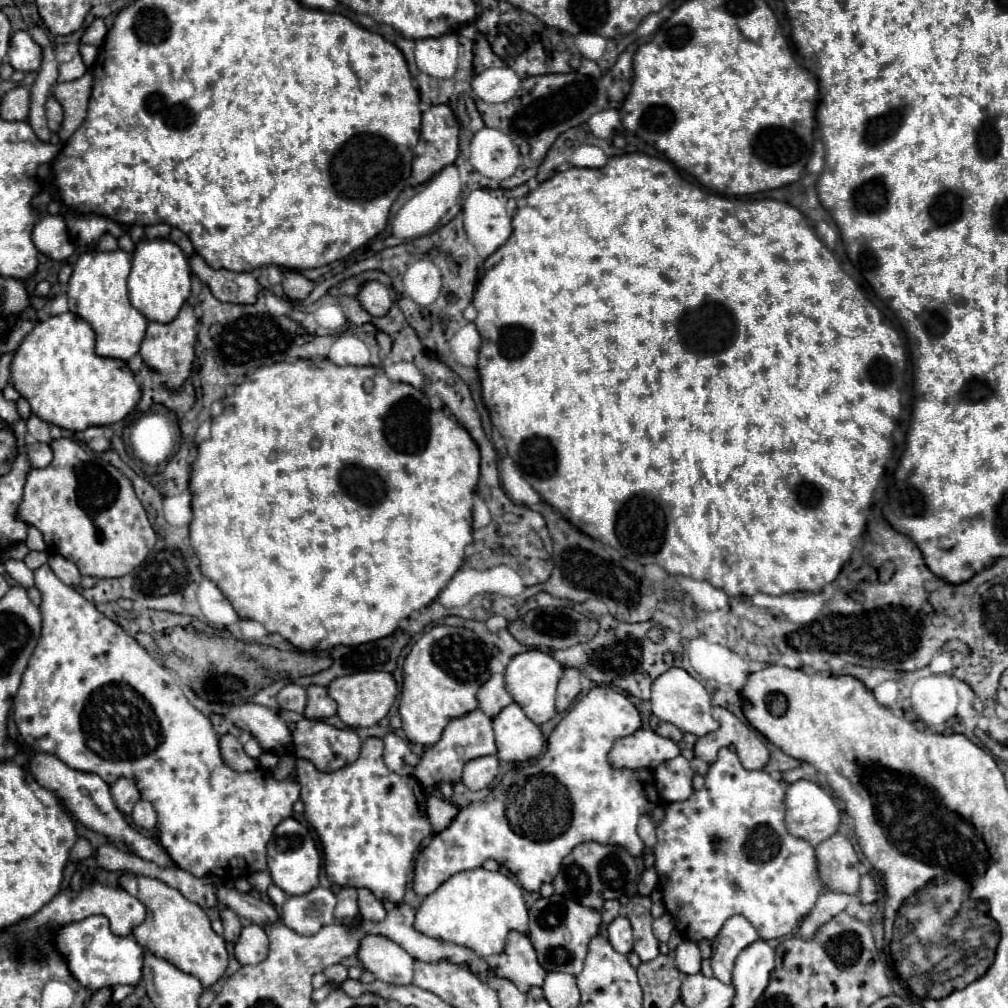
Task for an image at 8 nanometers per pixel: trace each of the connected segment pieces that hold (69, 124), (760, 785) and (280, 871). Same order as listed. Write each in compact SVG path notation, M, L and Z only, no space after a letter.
M87 71L81 79L55 85L55 97L63 105L63 111L65 111L65 126L58 132L63 143L75 133L75 129L83 123L83 119L87 115L91 81L93 81L93 77Z
M721 749L719 757L715 763L709 765L709 771L705 775L705 787L699 791L693 791L693 795L687 801L675 801L675 803L667 803L665 805L665 817L661 821L661 825L657 827L657 845L653 847L653 855L655 855L655 869L659 873L659 887L663 891L663 903L667 913L673 917L677 931L683 933L683 937L699 943L703 939L711 941L717 937L717 931L723 927L723 923L733 917L733 915L743 915L759 933L761 939L781 939L787 937L791 933L795 933L795 929L799 927L801 919L809 913L809 909L815 905L817 895L823 891L823 883L817 877L817 861L815 861L815 849L797 837L791 837L783 825L783 815L785 815L785 805L783 805L783 797L785 797L785 783L783 781L775 781L769 773L765 771L747 771L743 769L743 765L739 763L739 757L733 749Z
M293 817L281 821L275 827L275 833L267 845L267 863L273 883L281 887L287 895L303 895L309 893L319 885L319 871L321 871L321 855L319 849L305 825L295 821Z

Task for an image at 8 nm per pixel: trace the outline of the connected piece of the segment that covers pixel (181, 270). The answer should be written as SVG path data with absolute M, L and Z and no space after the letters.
M167 239L139 241L133 253L133 269L127 279L127 287L129 287L131 305L139 313L143 313L147 321L169 323L177 317L181 305L187 301L191 293L189 261L183 255L183 251Z

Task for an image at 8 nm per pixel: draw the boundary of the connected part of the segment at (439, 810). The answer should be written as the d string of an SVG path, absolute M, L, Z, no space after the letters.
M431 795L427 799L427 817L431 821L433 833L441 833L443 829L447 829L447 825L451 825L457 813L459 813L459 807L443 799L441 795Z

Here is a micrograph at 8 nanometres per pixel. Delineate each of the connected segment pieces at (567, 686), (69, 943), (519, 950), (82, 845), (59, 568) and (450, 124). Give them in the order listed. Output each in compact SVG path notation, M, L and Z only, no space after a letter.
M565 669L563 671L563 677L561 677L559 687L557 687L557 703L555 703L557 711L569 709L573 699L579 695L579 691L581 691L579 677L581 677L581 673L577 669Z
M103 915L63 925L63 929L55 933L55 945L59 945L59 953L67 957L71 975L89 991L97 991L109 985L137 985L141 981L143 947L133 937L115 937L107 917Z
M511 931L507 935L505 951L499 955L497 961L497 975L515 983L521 993L527 993L535 985L543 985L545 969L539 965L535 947L531 945L527 933Z
M79 839L79 841L73 845L71 853L69 853L69 861L75 863L75 861L81 861L81 859L87 859L89 855L91 855L91 845L89 845L85 839Z
M53 553L53 555L49 555L49 567L53 569L53 573L65 583L65 585L71 585L71 587L79 587L79 581L81 581L81 573L79 573L79 569L71 563L71 561L67 561L65 557L61 557L61 555L57 555L57 553Z
M433 105L429 111L423 113L421 137L413 149L415 157L413 157L413 173L409 178L411 186L415 187L429 181L435 173L439 173L443 167L451 165L457 159L457 155L459 155L457 137L459 137L459 123L447 105Z

